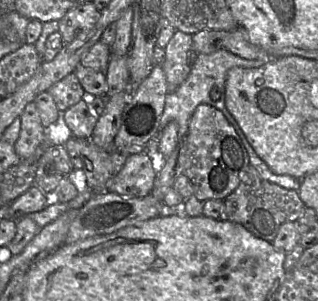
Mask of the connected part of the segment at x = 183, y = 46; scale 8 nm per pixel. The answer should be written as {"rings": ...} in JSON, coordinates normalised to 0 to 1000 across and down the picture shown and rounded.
{"rings":[[[557,100],[519,159],[509,216],[525,269],[525,306],[553,302],[588,262],[623,176],[607,150],[607,123]]]}

